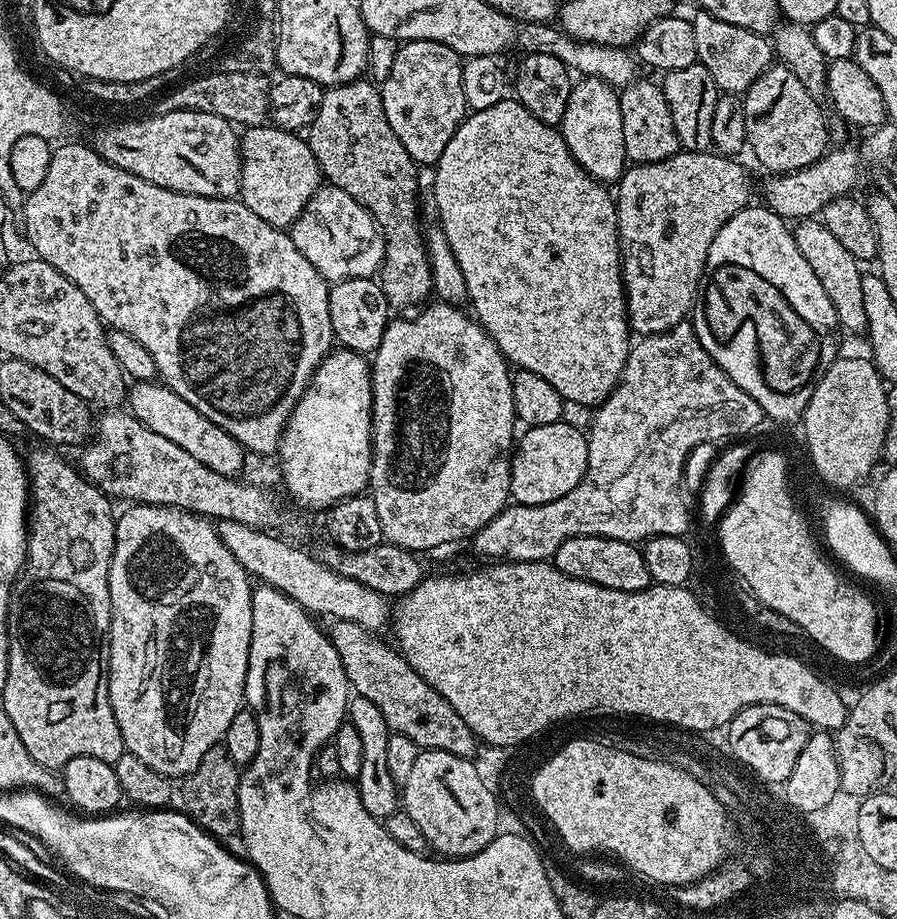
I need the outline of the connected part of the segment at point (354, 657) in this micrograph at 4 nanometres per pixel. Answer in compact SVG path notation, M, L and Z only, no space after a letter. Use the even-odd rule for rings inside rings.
M338 620L331 626L333 628L330 628L330 639L334 650L338 650L338 658L342 658L344 680L347 683L352 683L351 691L355 695L370 698L370 702L374 702L374 706L378 706L378 710L382 710L382 718L386 718L392 732L406 734L406 738L410 738L410 742L414 742L422 750L433 748L455 756L475 757L478 737L472 733L470 726L466 726L466 722L462 722L458 710L454 710L454 706L450 706L450 702L446 702L446 698L442 698L442 694L438 694L438 690L434 690L413 670L391 643L389 643L390 645L383 644L376 637L379 635L373 629L358 626L358 622L353 620Z

